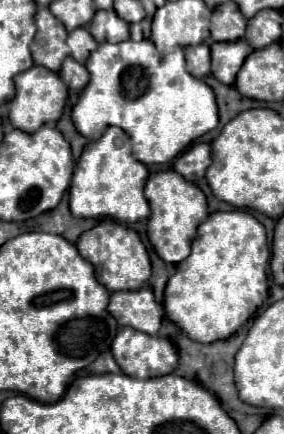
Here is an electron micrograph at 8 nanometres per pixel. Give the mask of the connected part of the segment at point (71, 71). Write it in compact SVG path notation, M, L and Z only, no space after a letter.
M71 56L65 58L65 62L59 70L59 76L71 90L77 90L77 92L81 92L87 86L87 80L89 80L87 68L83 64L79 64L77 60L73 60Z

